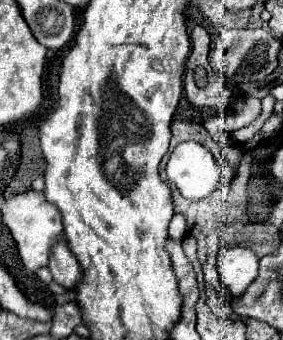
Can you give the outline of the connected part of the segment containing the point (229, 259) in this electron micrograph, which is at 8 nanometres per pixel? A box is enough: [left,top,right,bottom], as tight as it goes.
[217,247,259,297]

